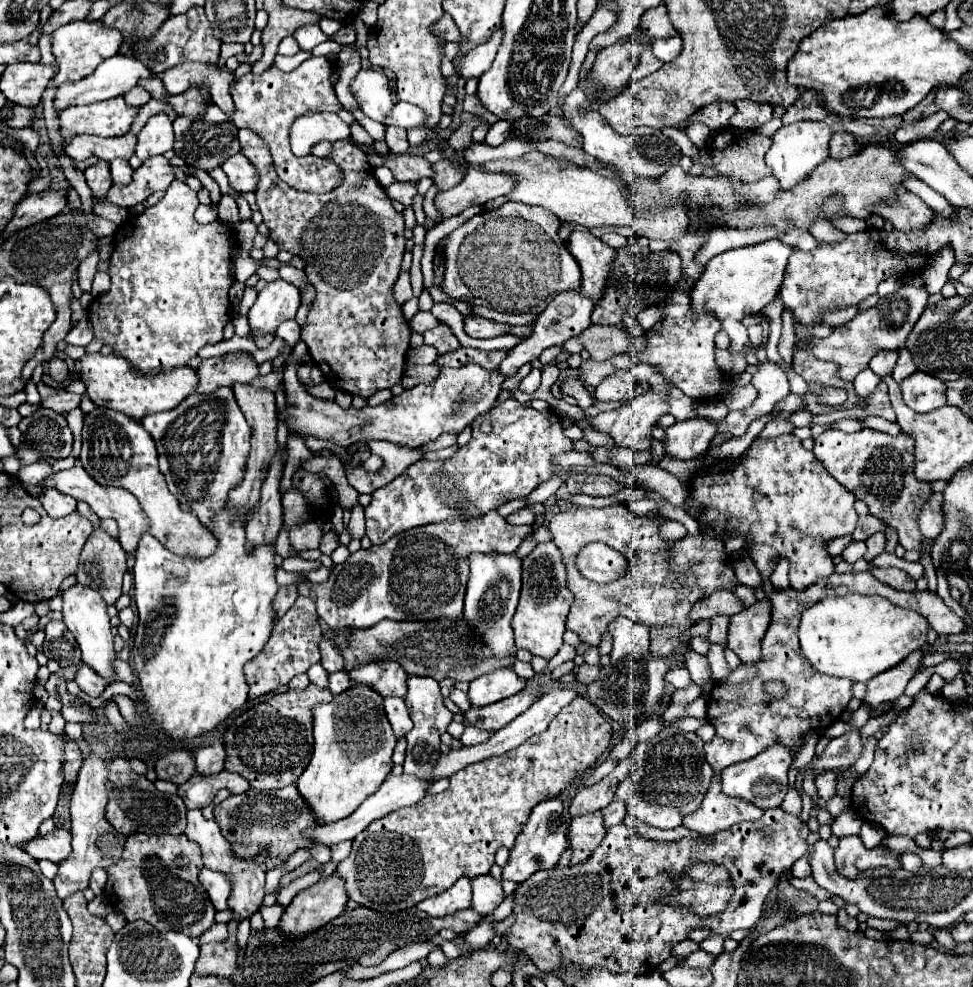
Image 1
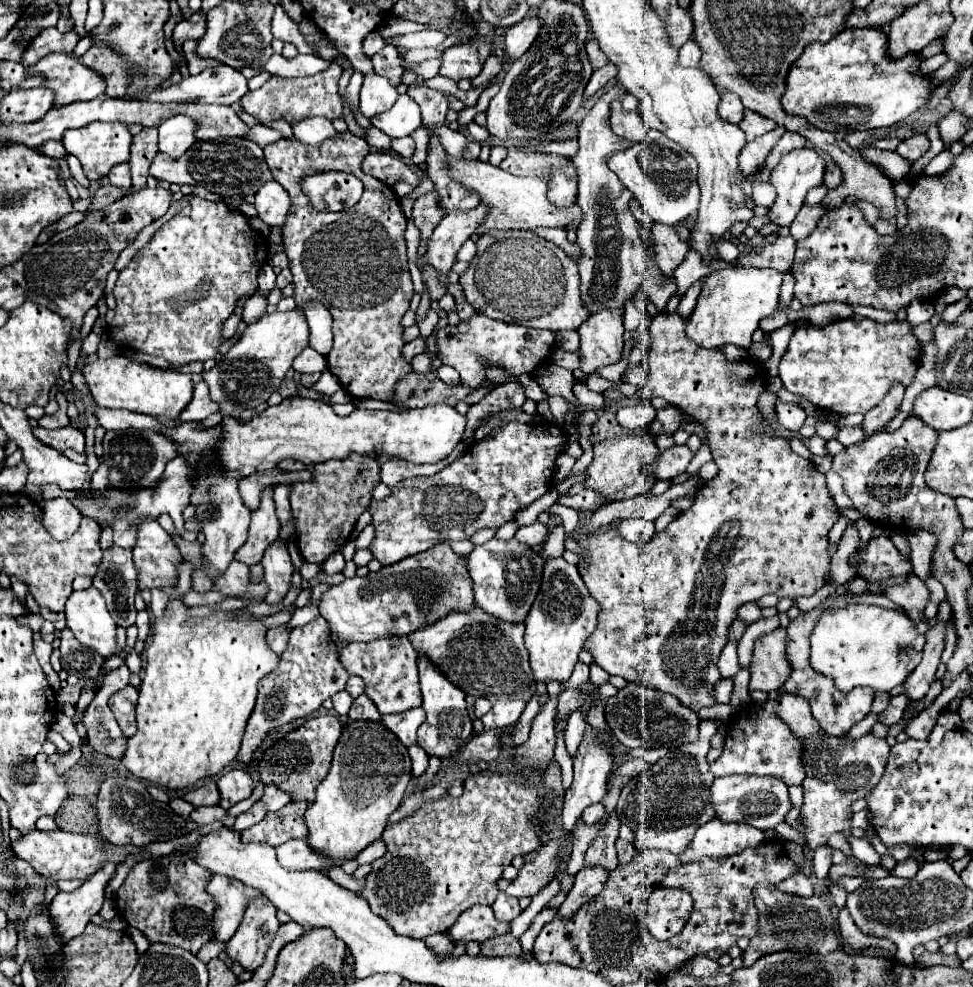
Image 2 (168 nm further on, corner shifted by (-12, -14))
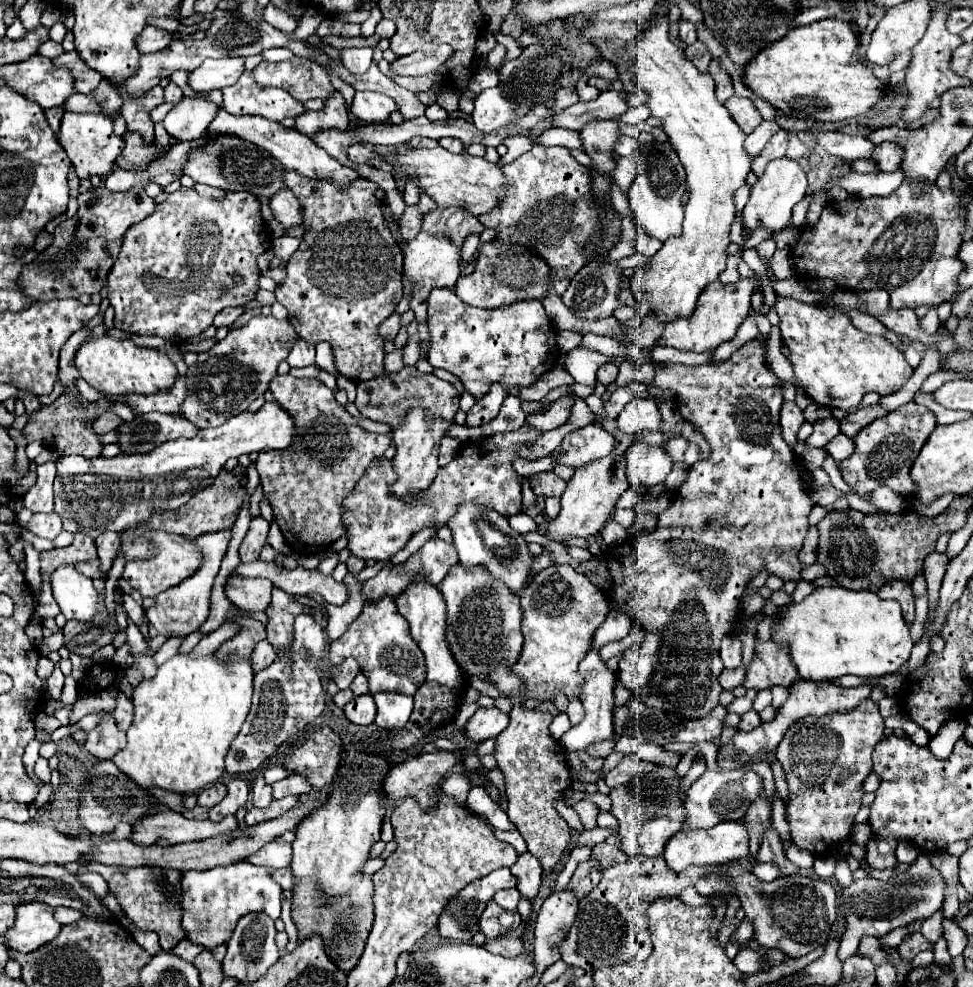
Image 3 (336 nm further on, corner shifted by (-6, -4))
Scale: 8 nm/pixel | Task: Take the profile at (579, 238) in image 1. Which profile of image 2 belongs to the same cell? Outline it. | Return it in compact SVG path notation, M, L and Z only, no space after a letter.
M603 309L591 315L579 329L581 371L591 375L597 367L615 363L623 353L623 311Z

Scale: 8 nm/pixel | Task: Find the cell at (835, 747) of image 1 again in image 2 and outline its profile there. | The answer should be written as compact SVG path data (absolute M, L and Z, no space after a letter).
M781 693L775 701L775 713L779 719L783 719L799 739L805 739L805 765L807 765L807 777L803 781L803 807L801 817L805 819L803 825L807 827L807 843L811 849L827 843L827 837L833 831L845 831L851 825L851 811L849 805L855 799L865 797L881 779L887 757L889 757L889 745L885 739L863 735L857 741L841 739L829 739L817 731L817 721L811 715L809 703L795 693Z

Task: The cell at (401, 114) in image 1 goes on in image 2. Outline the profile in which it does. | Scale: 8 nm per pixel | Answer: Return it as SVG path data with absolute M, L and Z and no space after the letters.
M403 93L389 111L377 115L377 119L371 119L371 123L391 139L399 139L421 127L421 111L419 105L407 93Z

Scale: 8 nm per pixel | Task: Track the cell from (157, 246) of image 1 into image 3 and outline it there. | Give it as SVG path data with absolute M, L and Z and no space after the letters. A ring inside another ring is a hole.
M179 187L167 195L149 217L131 225L123 237L119 259L107 277L109 303L115 309L115 327L127 333L157 335L163 339L201 335L219 311L225 307L243 307L255 299L259 291L257 257L267 249L271 249L271 235L261 217L261 203L253 193L225 191L221 199L213 199L201 197L195 189ZM235 275L241 275L243 283L233 283ZM223 287L229 289L227 295L223 295Z

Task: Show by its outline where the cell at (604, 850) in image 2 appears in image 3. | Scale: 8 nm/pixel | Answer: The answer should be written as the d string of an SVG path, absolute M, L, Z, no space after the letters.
M589 859L577 867L567 885L567 891L573 891L575 899L581 901L587 893L591 893L591 889L599 883L599 879L601 879L601 869L599 865L595 865L595 859Z

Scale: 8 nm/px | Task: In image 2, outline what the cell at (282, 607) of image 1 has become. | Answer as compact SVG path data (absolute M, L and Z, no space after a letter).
M277 625L277 627L271 627L271 629L267 631L269 645L273 647L273 651L275 651L277 655L281 655L281 653L285 651L287 641L289 641L289 633L291 633L291 629L289 629L287 625Z

